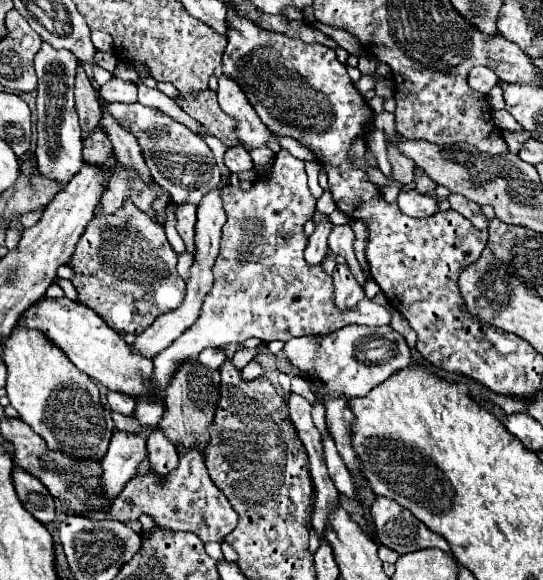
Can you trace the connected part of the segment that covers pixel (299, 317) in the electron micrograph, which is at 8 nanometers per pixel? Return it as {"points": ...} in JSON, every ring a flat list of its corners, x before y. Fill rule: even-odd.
{"points":[[279,150,279,154,275,154,273,168,267,176,257,178,249,190,227,184,221,190,221,198,223,198,227,222,223,224,221,250,219,250,217,262,213,266,215,284,213,284,211,292,205,296,201,314,195,320,195,324,189,326,167,350,159,352,153,358,153,364,155,364,153,392,155,394,151,394,147,400,137,400,137,408,135,408,135,418,139,422,143,422,143,434,141,436,123,434,123,432,113,434,109,450,103,458,103,476,101,476,101,484,105,488,107,500,117,498,119,490,123,490,123,486,133,478,133,474,137,474,139,462,147,456,145,454,147,452,147,448,145,448,147,434,151,434,151,428,157,428,157,424,165,412,165,388,167,388,175,368,179,368,179,364,185,362,187,358,199,356,209,346,217,348,217,346,227,346,227,344,243,344,247,338,253,338,253,336,261,338,261,342,265,342,265,344,269,344,273,340,287,342,297,336,335,332,349,324,385,326,391,320,391,310,393,310,391,304,381,306,367,297,359,303,359,306,355,306,351,310,337,308,335,296,333,296,333,278,329,274,325,274,321,266,307,266,307,262,303,260,303,250,307,246,307,236,305,236,303,226,315,214,315,198,307,186,307,174,305,174,303,160,297,160,287,150]]}

